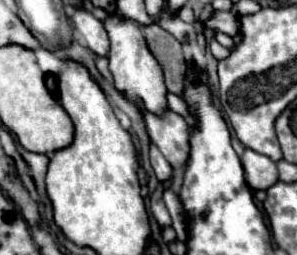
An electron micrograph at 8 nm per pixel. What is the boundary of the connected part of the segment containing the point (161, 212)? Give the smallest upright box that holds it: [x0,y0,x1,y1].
[149,187,171,227]

